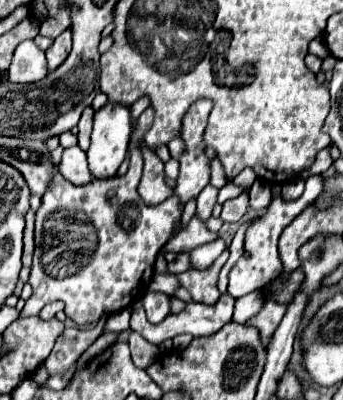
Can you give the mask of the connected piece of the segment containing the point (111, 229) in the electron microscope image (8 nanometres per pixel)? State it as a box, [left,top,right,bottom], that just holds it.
[21,99,213,327]

